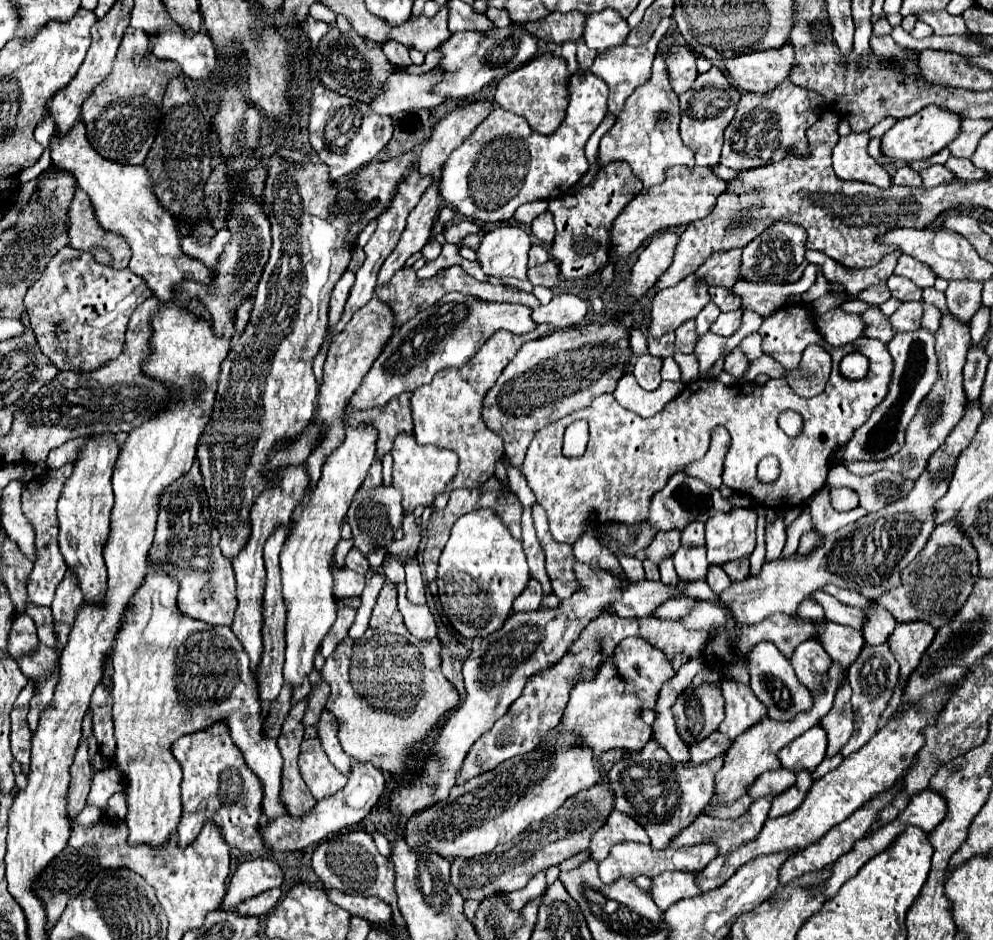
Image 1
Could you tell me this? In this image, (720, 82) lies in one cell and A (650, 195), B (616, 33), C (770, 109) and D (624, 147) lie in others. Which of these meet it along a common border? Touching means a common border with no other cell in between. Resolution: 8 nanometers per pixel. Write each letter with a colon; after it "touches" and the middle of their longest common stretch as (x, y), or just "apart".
A: touches (703, 165)
B: apart
C: touches (727, 125)
D: touches (680, 134)

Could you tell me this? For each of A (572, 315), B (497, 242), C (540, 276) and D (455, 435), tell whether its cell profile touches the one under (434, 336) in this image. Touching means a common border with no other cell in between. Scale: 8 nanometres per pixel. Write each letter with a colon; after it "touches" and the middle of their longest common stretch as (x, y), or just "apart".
A: touches (533, 317)
B: apart
C: apart
D: touches (475, 353)

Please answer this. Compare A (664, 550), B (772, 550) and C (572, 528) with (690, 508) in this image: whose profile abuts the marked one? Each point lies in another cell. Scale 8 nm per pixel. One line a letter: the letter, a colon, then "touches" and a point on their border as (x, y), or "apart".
A: touches (669, 529)
B: apart
C: touches (655, 491)

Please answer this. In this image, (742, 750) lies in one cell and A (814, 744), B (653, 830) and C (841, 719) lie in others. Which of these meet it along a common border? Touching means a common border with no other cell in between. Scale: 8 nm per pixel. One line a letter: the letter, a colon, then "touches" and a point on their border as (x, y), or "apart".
A: touches (791, 741)
B: touches (718, 772)
C: touches (832, 704)

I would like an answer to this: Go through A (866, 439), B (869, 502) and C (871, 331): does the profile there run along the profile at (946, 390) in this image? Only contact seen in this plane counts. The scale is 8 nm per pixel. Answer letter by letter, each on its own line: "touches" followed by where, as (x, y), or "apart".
A: touches (914, 414)
B: touches (879, 471)
C: apart

